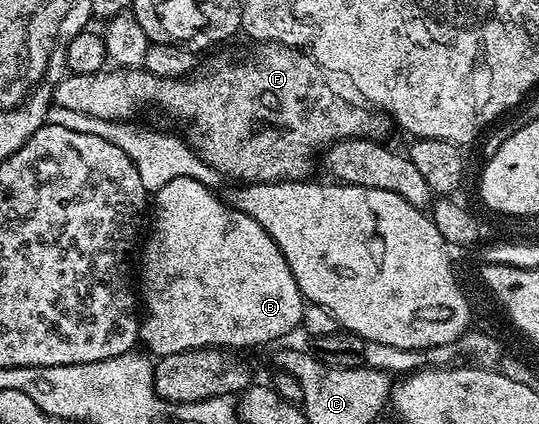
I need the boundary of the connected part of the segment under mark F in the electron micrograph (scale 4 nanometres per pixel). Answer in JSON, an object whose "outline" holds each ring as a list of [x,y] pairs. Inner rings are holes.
{"outline":[[[266,43],[255,48],[257,51],[253,53],[249,59],[244,59],[241,63],[224,63],[221,67],[216,67],[213,71],[208,71],[205,75],[199,73],[193,74],[191,77],[183,79],[163,79],[154,73],[143,70],[139,67],[121,67],[119,69],[105,69],[98,73],[82,73],[74,75],[71,73],[65,74],[63,77],[57,78],[56,88],[52,90],[53,104],[62,109],[70,109],[74,113],[86,113],[90,117],[98,117],[99,119],[111,119],[113,121],[128,121],[133,117],[139,107],[144,107],[149,103],[152,107],[157,107],[160,111],[165,111],[168,115],[173,115],[176,119],[181,119],[184,123],[189,123],[196,132],[190,138],[191,146],[202,157],[202,161],[206,161],[206,165],[210,165],[216,171],[219,171],[221,176],[232,179],[240,179],[244,183],[283,183],[285,181],[304,181],[309,178],[308,175],[312,171],[312,158],[317,155],[321,149],[327,149],[333,143],[342,141],[343,139],[362,139],[365,137],[384,137],[390,128],[390,123],[383,114],[377,113],[375,110],[369,109],[367,106],[359,105],[355,107],[352,103],[347,103],[330,84],[327,83],[326,72],[311,54],[305,53],[303,50],[295,47],[283,47],[281,43]]]}

